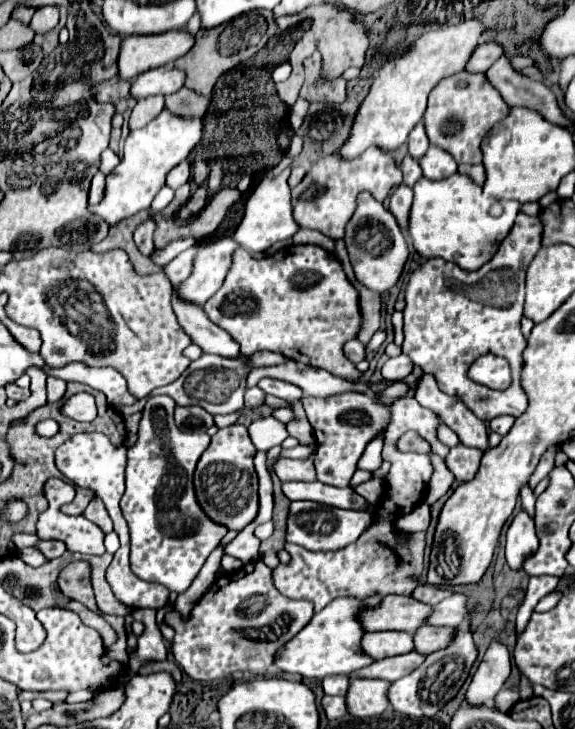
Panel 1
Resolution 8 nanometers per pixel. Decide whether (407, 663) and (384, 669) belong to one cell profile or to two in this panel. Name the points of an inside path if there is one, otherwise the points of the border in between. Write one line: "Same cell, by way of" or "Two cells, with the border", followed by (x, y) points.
Same cell, by way of (394, 665)

